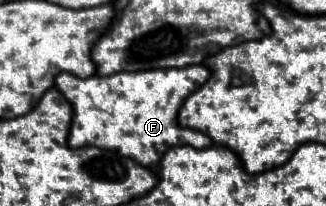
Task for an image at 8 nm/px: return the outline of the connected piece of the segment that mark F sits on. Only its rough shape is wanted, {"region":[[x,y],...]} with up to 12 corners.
{"region":[[203,64],[89,78],[61,72],[67,144],[151,170],[213,146],[177,120]]}

